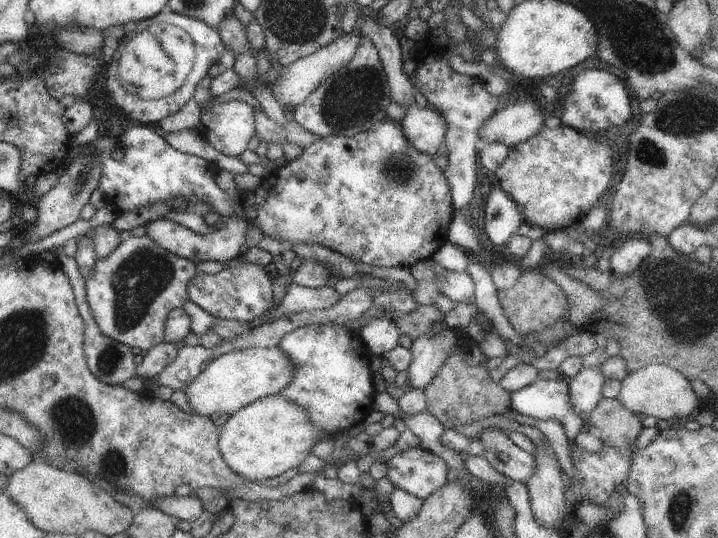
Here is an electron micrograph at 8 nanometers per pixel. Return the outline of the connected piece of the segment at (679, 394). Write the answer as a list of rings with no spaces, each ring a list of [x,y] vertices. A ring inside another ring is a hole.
[[[659,363],[648,364],[629,373],[621,382],[617,400],[638,416],[654,416],[674,422],[692,419],[702,403],[693,392],[690,381],[674,368]]]

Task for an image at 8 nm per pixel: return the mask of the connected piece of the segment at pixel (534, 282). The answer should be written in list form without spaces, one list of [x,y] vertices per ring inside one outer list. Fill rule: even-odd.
[[[537,268],[524,269],[511,288],[497,291],[508,322],[520,336],[542,333],[546,328],[563,320],[571,308],[569,299],[561,286],[549,280]]]

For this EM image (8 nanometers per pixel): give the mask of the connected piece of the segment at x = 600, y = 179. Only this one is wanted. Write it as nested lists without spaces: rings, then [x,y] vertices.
[[[563,124],[554,129],[544,127],[535,136],[510,147],[508,157],[494,173],[501,190],[516,202],[526,222],[539,226],[546,233],[554,233],[574,225],[577,221],[581,222],[599,204],[602,196],[609,190],[615,164],[615,156],[610,147]]]

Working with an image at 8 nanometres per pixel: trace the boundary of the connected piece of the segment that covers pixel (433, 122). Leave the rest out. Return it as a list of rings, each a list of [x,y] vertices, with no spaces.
[[[414,100],[400,124],[411,144],[425,154],[435,156],[445,140],[447,123],[443,112],[431,105],[422,108]]]

